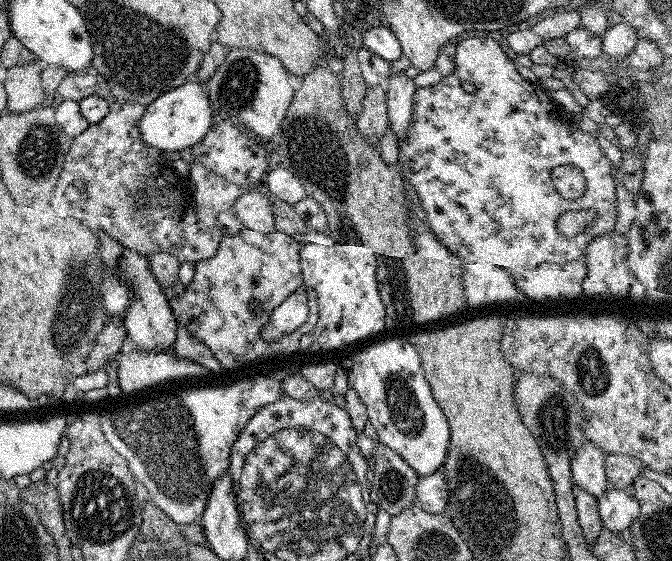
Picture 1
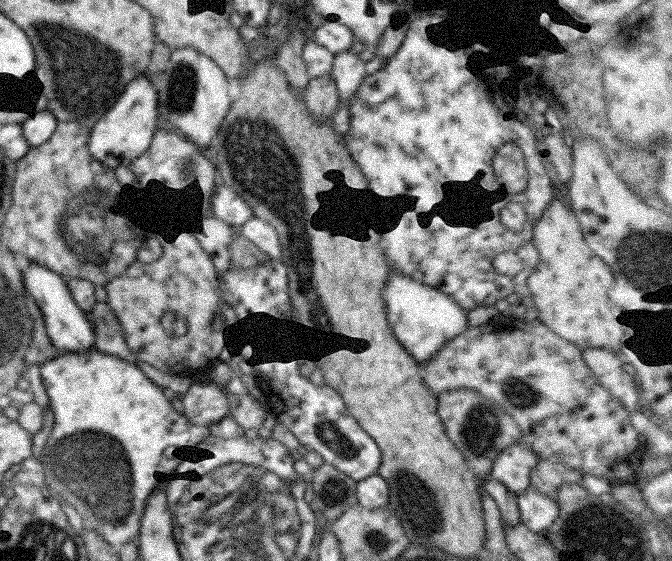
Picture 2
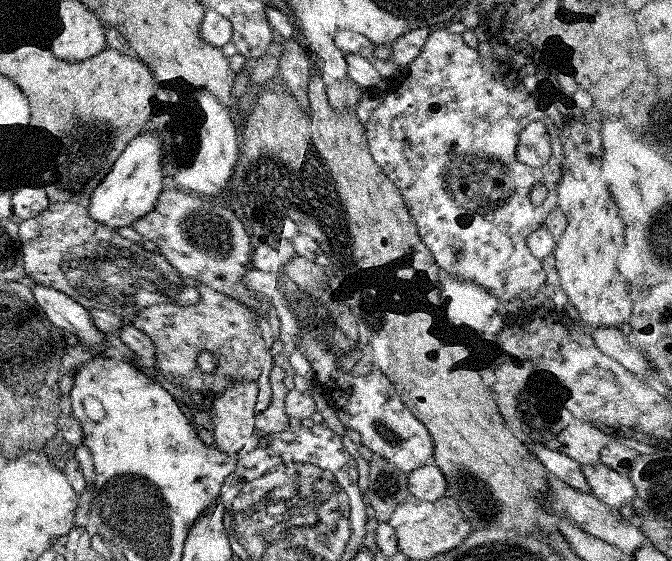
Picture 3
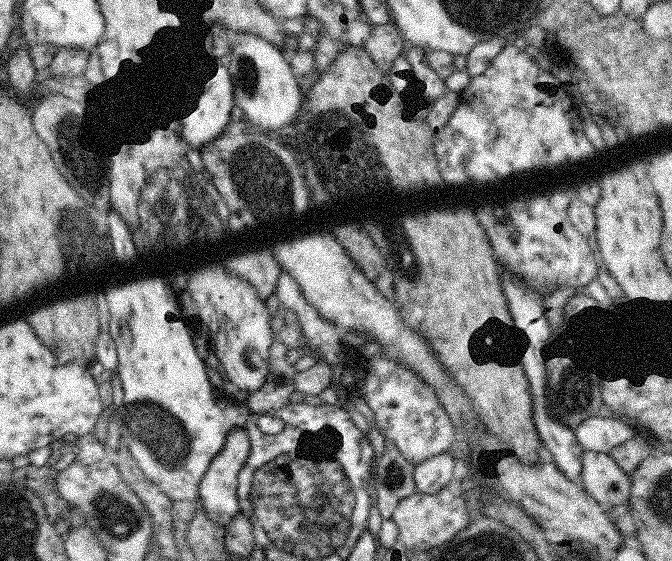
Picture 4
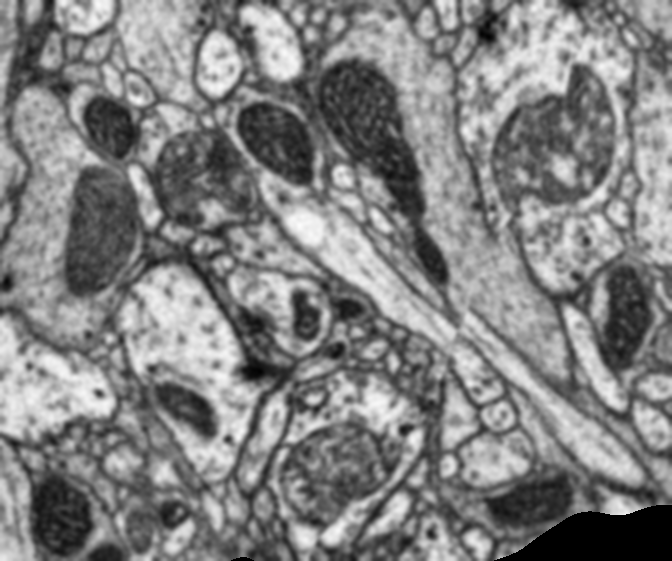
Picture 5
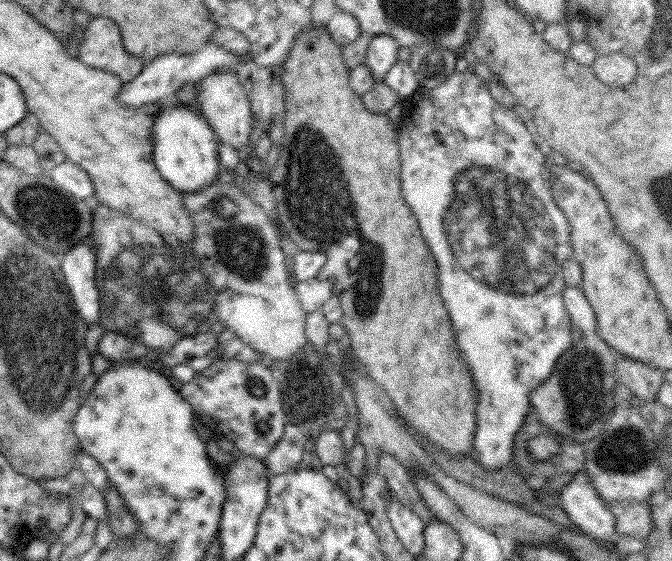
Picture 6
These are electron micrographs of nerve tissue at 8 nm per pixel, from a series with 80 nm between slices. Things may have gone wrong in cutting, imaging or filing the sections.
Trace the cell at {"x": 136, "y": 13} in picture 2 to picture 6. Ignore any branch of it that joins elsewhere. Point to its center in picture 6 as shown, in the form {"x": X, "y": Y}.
{"x": 106, "y": 139}

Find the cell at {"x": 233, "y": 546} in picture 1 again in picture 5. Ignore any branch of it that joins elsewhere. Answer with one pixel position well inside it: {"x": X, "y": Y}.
{"x": 269, "y": 429}

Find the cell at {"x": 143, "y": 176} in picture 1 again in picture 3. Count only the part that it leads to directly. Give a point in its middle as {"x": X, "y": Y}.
{"x": 62, "y": 226}

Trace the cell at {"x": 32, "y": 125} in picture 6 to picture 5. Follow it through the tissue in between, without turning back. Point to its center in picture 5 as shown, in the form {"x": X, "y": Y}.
{"x": 96, "y": 48}

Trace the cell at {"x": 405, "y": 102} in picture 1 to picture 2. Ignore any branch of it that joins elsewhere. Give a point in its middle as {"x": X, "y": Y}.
{"x": 349, "y": 73}

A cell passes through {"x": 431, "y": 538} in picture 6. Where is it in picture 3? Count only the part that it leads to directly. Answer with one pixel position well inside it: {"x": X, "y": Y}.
{"x": 429, "y": 483}

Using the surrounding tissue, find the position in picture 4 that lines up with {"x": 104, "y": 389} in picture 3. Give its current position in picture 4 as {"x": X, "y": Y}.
{"x": 138, "y": 308}

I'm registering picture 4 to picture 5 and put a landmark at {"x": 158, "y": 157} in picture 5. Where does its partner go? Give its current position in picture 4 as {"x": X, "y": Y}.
{"x": 134, "y": 192}

